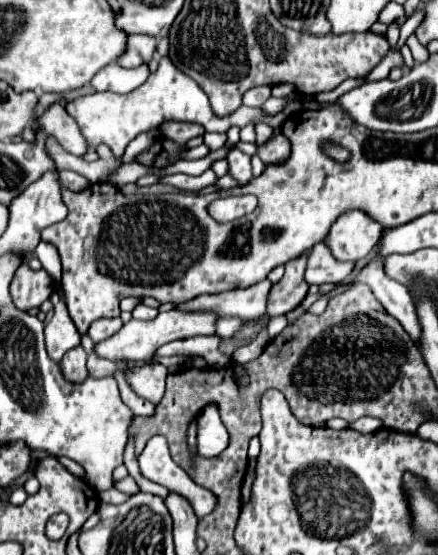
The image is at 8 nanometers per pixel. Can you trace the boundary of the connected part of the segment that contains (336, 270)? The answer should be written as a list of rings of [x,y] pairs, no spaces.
[[[319,242],[311,248],[307,256],[305,278],[309,284],[325,284],[325,282],[345,282],[355,268],[355,262],[337,260],[325,242]]]

